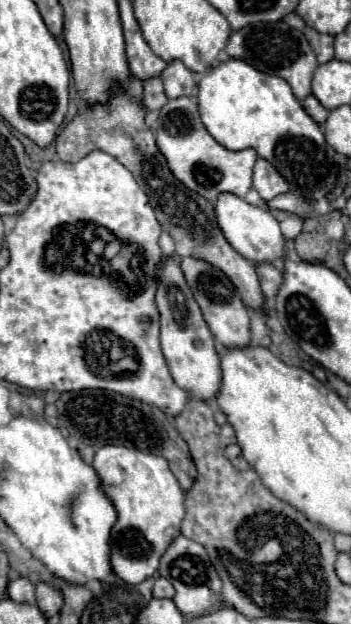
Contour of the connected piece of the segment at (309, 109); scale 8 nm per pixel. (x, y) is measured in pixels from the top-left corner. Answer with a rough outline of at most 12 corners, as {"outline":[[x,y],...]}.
{"outline":[[314,95],[302,101],[302,107],[318,125],[324,125],[328,109]]}

